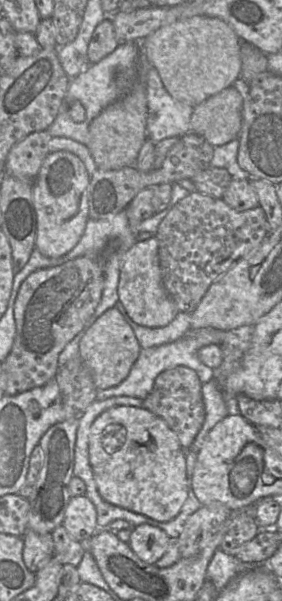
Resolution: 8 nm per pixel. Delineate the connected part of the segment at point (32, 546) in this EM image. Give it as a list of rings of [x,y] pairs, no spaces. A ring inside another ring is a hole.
[[[27,529],[23,535],[23,542],[24,564],[34,574],[54,557],[55,547],[51,533],[38,534]]]

